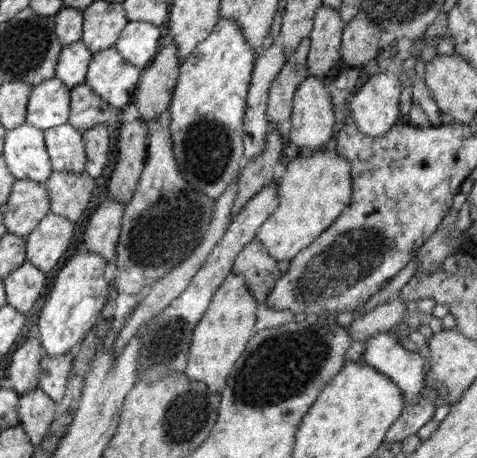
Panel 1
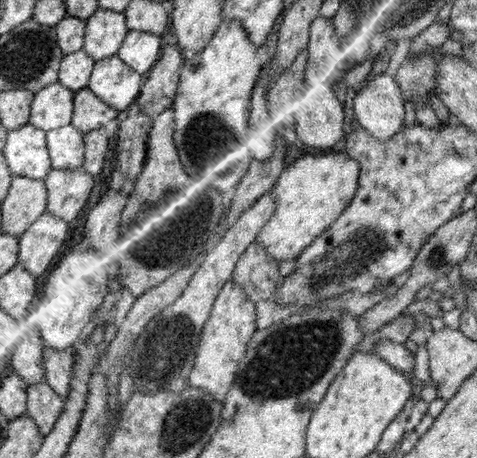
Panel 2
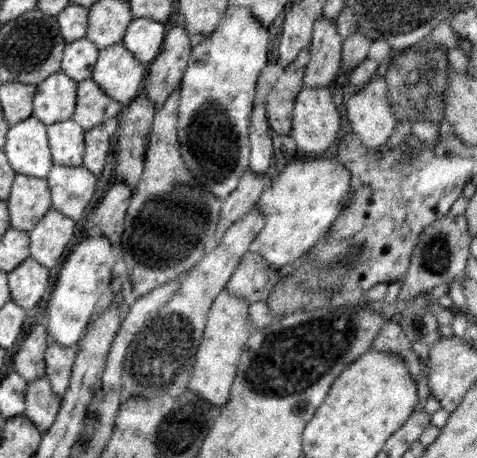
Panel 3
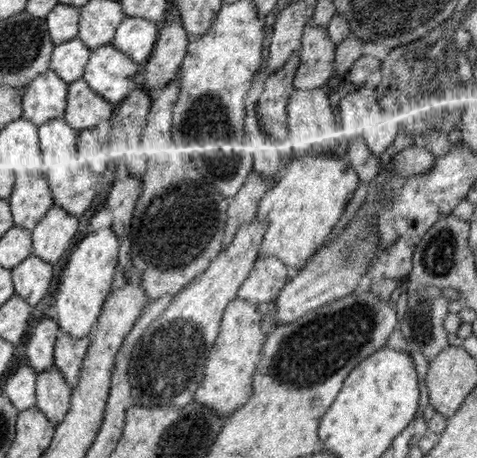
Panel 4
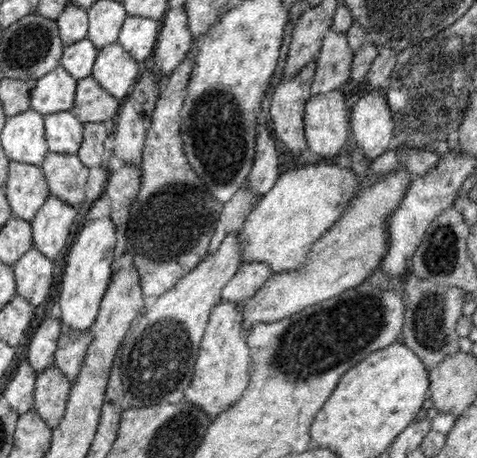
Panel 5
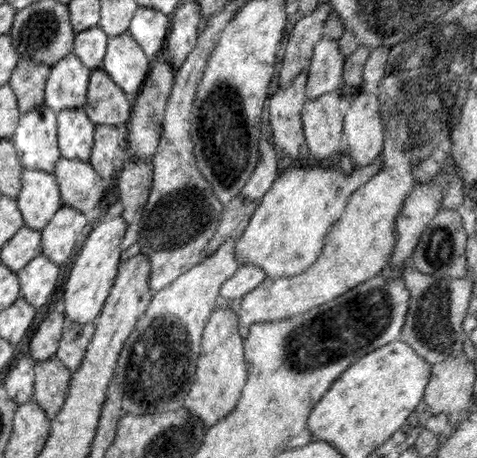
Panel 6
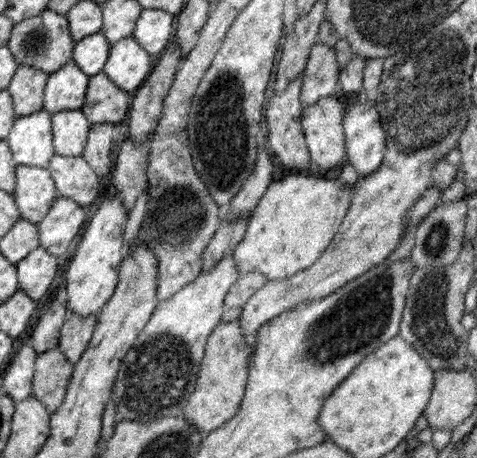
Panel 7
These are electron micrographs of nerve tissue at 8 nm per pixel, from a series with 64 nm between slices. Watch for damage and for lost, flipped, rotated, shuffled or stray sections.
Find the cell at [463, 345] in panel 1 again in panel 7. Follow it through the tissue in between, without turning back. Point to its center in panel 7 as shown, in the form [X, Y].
[452, 403]

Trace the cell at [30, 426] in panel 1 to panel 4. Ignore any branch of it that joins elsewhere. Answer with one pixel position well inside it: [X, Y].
[54, 393]

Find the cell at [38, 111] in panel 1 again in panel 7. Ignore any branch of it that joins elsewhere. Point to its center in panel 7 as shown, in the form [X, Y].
[66, 90]

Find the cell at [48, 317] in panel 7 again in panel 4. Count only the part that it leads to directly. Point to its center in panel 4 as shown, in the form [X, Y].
[40, 352]

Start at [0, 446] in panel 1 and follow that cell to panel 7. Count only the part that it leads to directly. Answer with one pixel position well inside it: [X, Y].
[31, 429]

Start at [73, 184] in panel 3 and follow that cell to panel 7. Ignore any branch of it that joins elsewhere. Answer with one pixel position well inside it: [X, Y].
[74, 179]

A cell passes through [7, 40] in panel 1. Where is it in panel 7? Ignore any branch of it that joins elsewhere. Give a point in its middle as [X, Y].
[46, 43]

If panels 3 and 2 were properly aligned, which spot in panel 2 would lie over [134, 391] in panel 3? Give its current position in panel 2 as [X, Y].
[136, 392]

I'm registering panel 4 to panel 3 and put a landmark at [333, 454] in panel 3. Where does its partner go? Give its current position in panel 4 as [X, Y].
[341, 451]

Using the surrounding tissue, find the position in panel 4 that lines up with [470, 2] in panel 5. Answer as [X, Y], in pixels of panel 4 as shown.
[459, 1]

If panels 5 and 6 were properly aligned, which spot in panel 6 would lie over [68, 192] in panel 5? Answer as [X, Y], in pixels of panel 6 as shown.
[78, 203]

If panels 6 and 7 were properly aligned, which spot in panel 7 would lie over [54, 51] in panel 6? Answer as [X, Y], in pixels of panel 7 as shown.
[49, 62]

